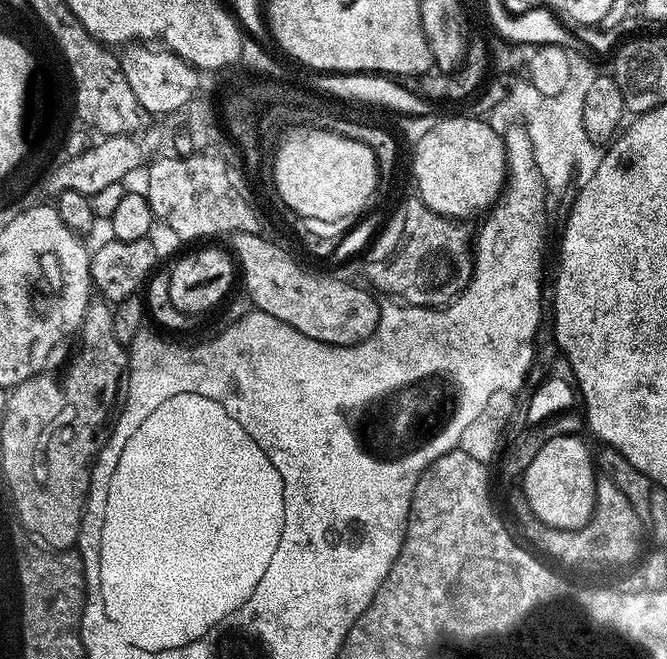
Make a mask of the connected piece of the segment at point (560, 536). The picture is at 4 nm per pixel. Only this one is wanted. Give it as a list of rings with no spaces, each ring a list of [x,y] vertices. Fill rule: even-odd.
[[[598,480],[595,484],[595,509],[592,511],[591,520],[578,531],[562,531],[561,528],[546,526],[522,500],[517,501],[516,520],[520,526],[519,535],[533,549],[538,548],[541,555],[550,556],[566,566],[574,566],[588,562],[624,564],[630,561],[636,552],[636,534],[642,518],[630,505],[630,500],[622,490],[605,486],[603,481]]]

